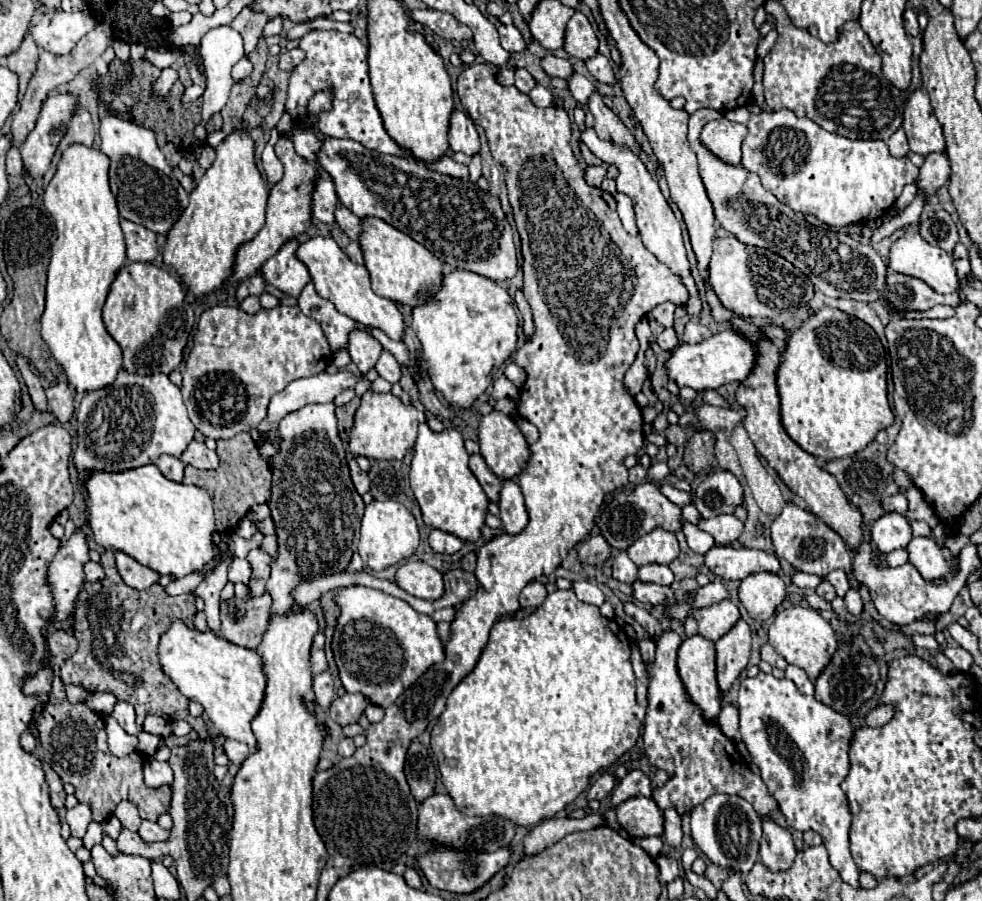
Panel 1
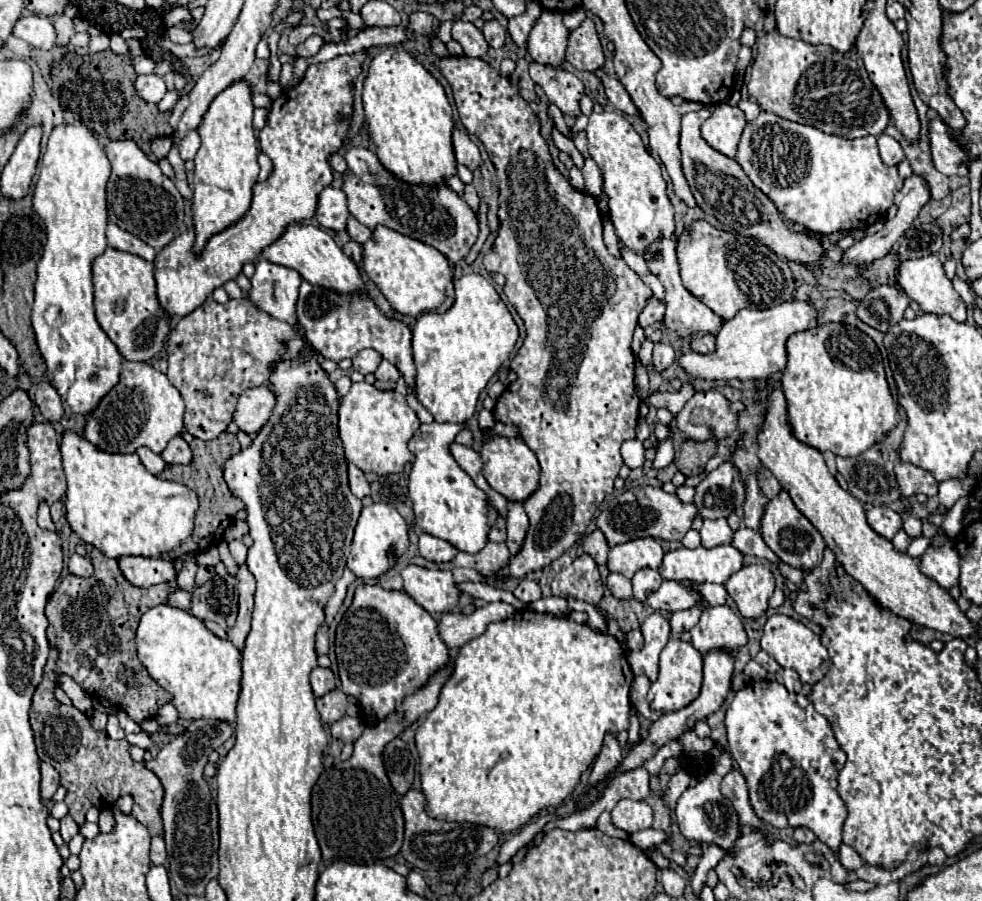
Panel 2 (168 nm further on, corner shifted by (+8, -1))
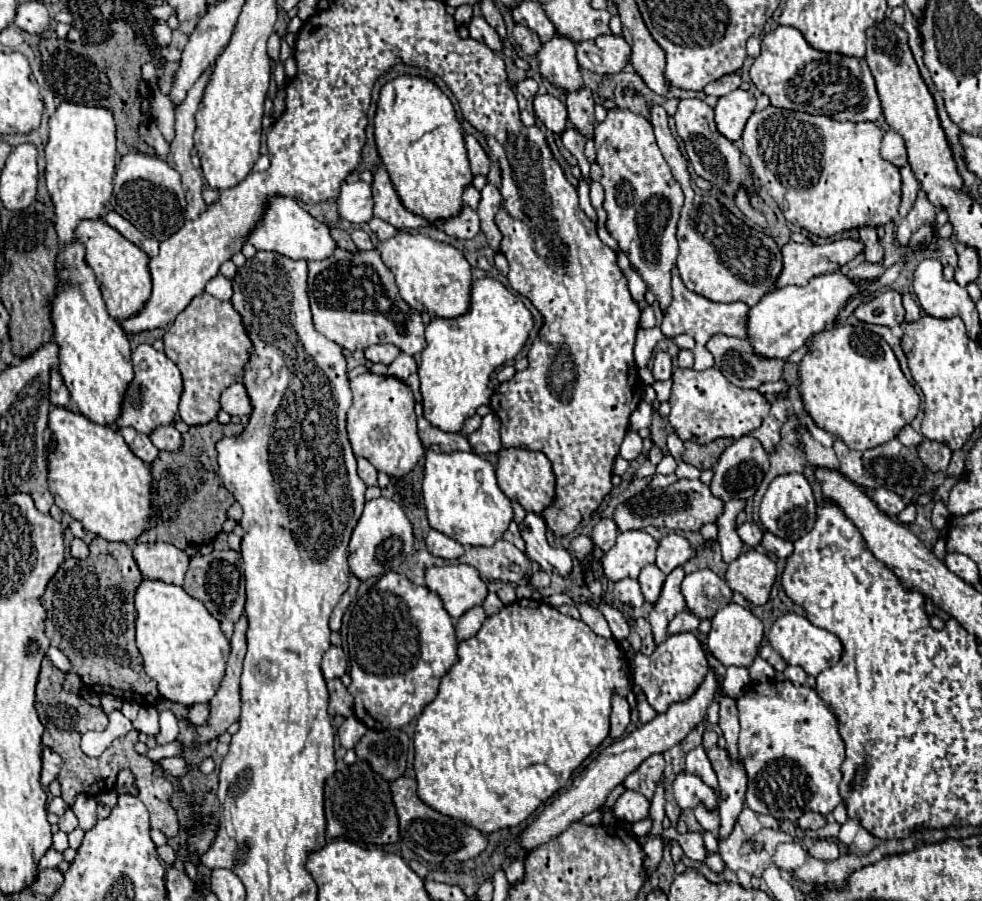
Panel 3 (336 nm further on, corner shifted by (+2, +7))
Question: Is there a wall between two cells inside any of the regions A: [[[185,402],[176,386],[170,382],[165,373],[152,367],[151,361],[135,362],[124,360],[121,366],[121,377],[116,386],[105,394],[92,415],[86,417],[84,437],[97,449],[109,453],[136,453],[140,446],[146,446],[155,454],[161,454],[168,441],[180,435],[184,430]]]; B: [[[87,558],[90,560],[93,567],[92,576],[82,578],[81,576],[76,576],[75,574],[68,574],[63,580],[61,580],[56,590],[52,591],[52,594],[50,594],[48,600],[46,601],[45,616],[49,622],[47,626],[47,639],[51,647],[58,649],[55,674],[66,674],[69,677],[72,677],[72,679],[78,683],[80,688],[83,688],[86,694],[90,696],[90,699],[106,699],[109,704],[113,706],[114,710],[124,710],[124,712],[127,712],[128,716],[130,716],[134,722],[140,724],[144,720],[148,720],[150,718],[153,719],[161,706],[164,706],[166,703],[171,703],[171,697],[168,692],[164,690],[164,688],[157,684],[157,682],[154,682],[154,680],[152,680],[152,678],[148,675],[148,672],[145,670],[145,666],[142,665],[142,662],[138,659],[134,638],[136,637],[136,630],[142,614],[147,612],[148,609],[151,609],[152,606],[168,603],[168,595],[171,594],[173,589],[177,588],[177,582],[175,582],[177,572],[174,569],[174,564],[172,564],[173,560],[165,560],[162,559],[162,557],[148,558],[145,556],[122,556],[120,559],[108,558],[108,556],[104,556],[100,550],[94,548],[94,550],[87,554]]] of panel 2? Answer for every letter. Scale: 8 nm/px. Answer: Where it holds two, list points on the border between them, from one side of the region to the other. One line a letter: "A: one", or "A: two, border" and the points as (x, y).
A: one
B: two, border (119, 559), (118, 567), (120, 572), (134, 585), (149, 587), (162, 582), (174, 581)

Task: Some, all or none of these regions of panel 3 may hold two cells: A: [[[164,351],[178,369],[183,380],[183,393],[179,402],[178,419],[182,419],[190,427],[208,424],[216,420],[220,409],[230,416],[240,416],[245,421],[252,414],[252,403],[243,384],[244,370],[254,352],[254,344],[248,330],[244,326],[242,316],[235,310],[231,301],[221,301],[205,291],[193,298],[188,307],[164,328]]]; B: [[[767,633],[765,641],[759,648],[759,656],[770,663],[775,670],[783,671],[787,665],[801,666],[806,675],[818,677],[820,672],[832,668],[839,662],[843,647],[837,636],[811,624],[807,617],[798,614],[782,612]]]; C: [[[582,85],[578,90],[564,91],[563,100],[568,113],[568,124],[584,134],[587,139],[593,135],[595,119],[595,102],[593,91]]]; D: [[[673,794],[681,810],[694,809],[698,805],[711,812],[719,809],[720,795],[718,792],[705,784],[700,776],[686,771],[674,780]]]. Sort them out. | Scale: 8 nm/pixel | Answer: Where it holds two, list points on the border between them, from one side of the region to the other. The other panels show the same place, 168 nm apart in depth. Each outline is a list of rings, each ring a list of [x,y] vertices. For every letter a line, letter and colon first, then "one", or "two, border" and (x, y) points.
A: two, border (242, 383), (235, 382), (221, 393), (219, 398), (221, 408)
B: two, border (764, 641), (776, 652), (787, 664)
C: one
D: one

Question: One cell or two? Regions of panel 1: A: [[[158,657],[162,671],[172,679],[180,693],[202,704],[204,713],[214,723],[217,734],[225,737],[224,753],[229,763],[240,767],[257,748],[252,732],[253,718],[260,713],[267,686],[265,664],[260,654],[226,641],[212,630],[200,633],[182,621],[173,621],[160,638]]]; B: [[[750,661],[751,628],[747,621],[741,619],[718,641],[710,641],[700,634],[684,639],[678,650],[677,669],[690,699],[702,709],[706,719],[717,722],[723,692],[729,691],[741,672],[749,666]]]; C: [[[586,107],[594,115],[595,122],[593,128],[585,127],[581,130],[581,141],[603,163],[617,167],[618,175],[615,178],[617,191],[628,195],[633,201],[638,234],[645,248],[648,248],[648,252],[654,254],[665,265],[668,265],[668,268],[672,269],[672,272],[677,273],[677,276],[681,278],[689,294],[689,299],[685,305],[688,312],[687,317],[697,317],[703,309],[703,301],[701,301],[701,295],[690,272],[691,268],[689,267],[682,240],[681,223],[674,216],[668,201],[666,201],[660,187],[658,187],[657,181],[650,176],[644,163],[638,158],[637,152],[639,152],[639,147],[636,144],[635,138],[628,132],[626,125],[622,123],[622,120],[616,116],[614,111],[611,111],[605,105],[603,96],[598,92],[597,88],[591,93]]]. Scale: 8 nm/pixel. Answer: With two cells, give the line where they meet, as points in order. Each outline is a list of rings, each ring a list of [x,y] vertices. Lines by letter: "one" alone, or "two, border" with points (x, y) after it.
A: two, border (226, 739), (231, 738), (244, 742), (253, 749)
B: two, border (715, 642), (716, 679), (717, 685), (722, 692)
C: two, border (594, 128), (595, 132), (602, 139), (611, 139), (619, 144), (624, 144), (636, 154)

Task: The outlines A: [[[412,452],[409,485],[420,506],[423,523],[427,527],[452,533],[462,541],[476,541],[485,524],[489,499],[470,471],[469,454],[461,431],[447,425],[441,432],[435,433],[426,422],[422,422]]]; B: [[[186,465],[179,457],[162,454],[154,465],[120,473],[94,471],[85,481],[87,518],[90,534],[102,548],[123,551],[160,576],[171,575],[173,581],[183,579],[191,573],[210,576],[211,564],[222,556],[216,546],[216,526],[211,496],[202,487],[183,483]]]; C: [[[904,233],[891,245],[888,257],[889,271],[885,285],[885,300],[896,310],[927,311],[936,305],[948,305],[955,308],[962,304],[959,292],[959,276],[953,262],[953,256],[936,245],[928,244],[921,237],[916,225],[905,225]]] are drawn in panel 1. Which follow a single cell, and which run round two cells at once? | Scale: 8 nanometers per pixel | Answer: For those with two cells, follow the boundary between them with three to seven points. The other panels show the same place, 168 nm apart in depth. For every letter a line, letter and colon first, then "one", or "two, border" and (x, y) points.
A: one
B: two, border (155, 463), (155, 466), (167, 478), (182, 482)
C: two, border (889, 271), (893, 269), (915, 276), (937, 292), (958, 291)

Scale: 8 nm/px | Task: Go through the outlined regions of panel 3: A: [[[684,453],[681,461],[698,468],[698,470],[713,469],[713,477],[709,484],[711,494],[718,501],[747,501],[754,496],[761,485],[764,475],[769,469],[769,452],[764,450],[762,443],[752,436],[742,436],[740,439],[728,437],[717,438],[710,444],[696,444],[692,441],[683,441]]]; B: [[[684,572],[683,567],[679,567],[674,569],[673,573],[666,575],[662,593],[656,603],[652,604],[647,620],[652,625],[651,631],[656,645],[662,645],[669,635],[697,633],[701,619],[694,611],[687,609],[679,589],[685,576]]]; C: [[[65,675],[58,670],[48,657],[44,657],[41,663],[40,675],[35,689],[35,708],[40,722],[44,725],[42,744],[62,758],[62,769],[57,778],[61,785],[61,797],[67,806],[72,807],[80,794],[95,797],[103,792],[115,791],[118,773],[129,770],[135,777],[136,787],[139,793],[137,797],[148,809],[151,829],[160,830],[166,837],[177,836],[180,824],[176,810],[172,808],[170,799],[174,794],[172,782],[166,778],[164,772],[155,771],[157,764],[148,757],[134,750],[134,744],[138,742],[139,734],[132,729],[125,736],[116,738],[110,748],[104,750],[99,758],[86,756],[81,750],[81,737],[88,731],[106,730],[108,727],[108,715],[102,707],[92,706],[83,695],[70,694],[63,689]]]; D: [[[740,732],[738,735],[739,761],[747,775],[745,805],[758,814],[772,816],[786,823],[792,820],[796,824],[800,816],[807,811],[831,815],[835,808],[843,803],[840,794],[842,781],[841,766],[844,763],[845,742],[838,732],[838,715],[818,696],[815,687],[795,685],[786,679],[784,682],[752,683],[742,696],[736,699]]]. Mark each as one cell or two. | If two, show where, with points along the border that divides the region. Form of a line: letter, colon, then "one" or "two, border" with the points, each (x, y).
A: two, border (734, 439), (719, 455), (713, 468)
B: two, border (686, 609), (680, 611), (667, 624), (669, 634)
C: one
D: one

